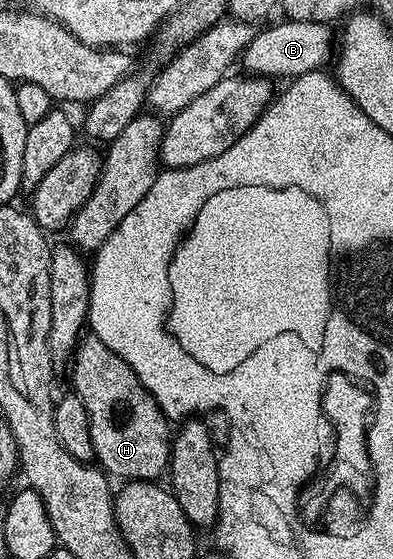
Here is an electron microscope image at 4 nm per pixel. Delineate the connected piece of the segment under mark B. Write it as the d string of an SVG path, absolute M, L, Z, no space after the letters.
M287 19L282 22L272 22L267 25L272 25L272 27L264 26L256 30L254 37L242 53L242 70L253 75L262 75L264 79L272 81L278 81L278 79L290 81L310 71L326 68L327 58L329 58L329 63L333 55L333 39L331 43L330 31L332 28L326 23L314 23L313 21Z

